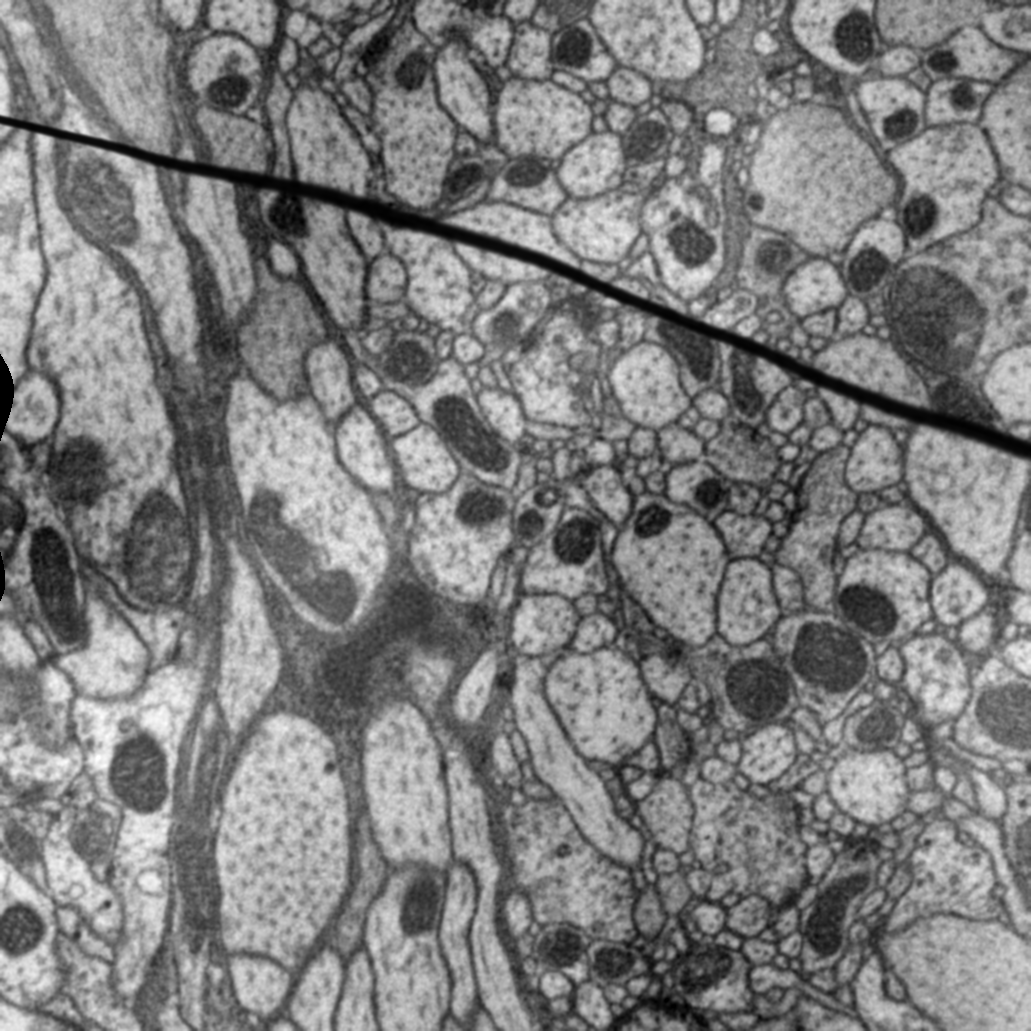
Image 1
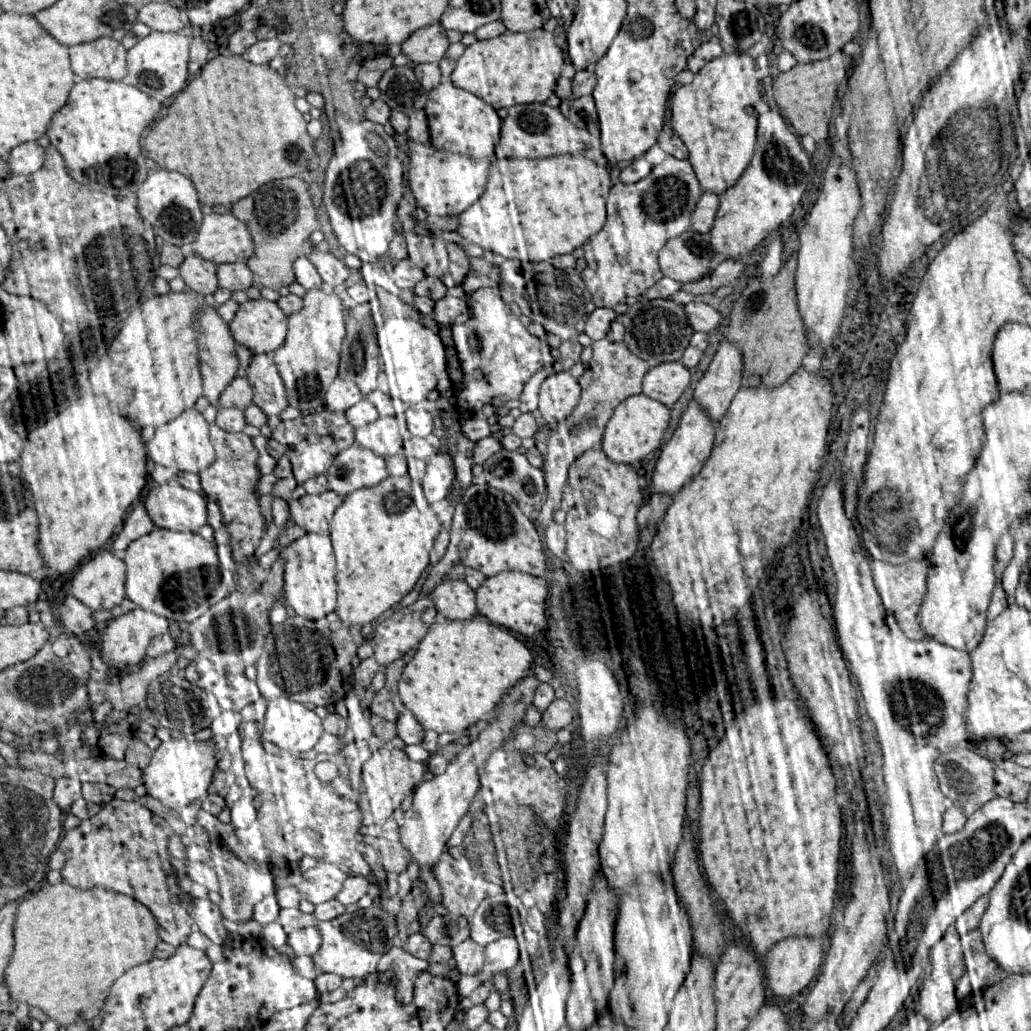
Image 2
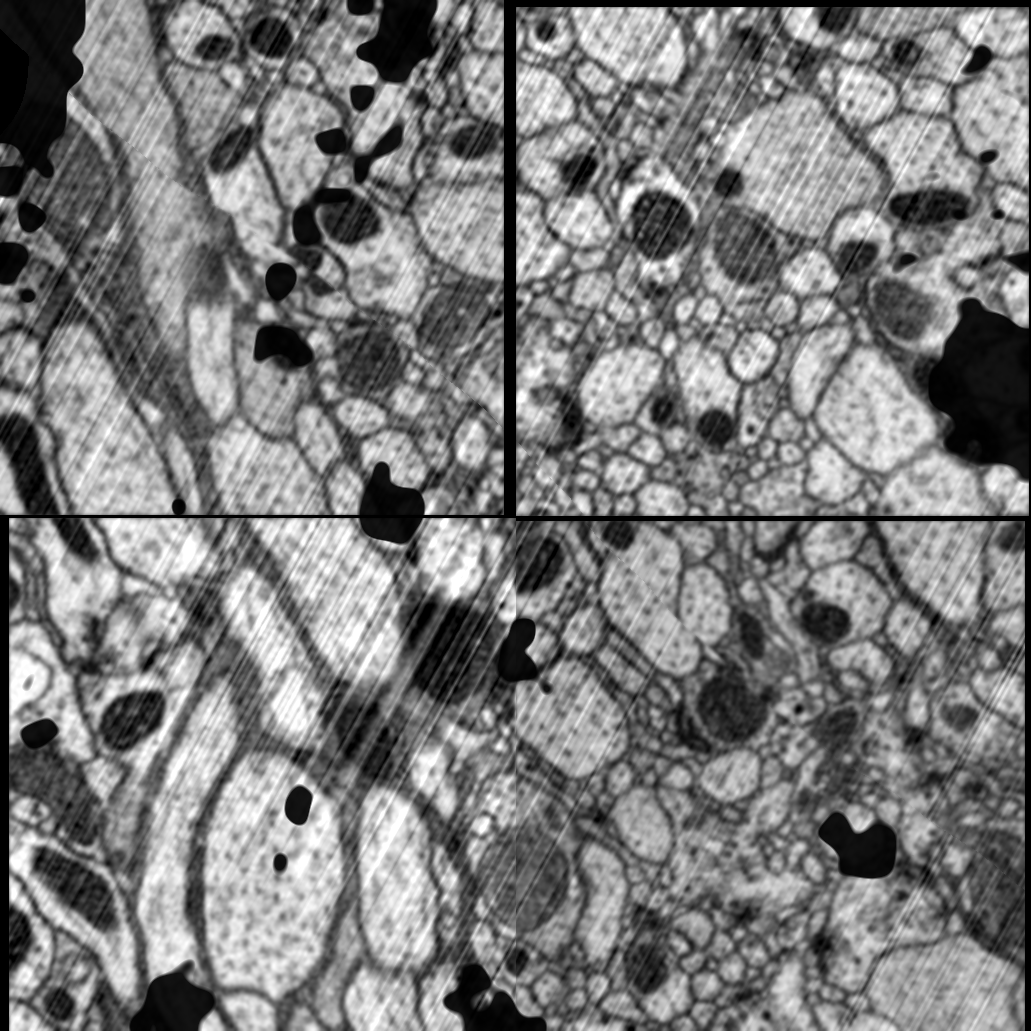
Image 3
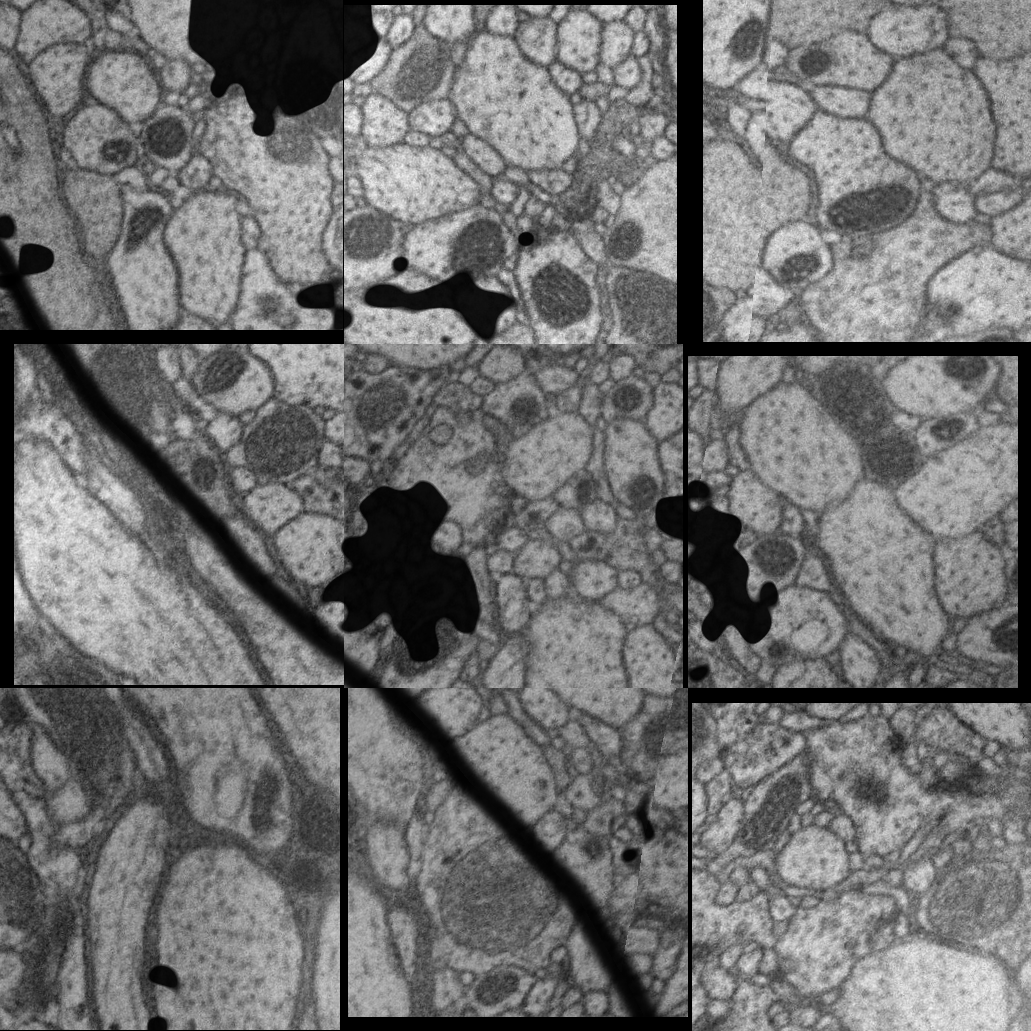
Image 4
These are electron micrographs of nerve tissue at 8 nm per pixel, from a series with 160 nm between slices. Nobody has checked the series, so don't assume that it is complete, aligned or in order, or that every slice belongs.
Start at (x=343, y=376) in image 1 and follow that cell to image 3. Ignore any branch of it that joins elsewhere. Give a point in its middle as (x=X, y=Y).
(x=316, y=434)

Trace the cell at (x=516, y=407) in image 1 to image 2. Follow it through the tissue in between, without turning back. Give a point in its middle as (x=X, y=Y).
(x=557, y=397)

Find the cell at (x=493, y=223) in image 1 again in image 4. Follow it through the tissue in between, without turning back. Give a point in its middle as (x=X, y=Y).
(x=410, y=323)

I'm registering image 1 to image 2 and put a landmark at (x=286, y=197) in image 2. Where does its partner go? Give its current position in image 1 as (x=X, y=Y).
(x=766, y=247)

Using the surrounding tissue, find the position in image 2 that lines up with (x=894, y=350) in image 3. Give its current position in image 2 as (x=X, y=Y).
(x=123, y=314)

